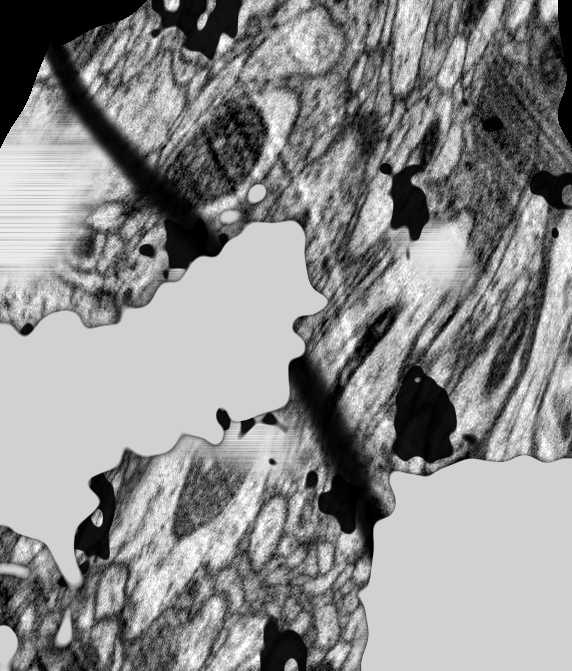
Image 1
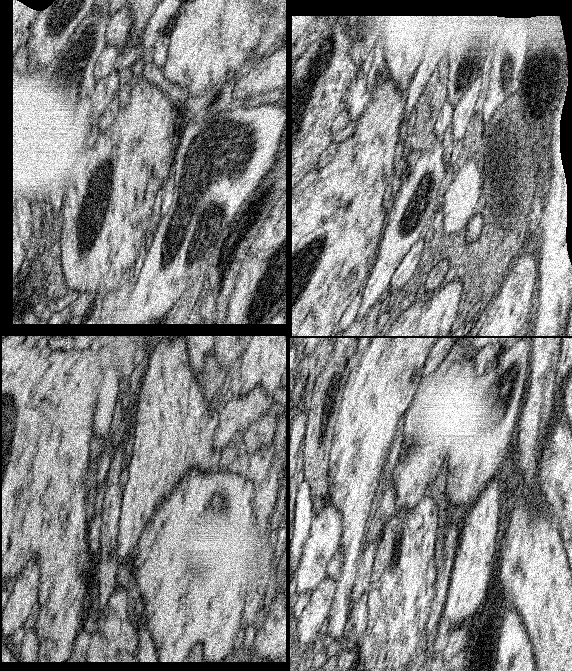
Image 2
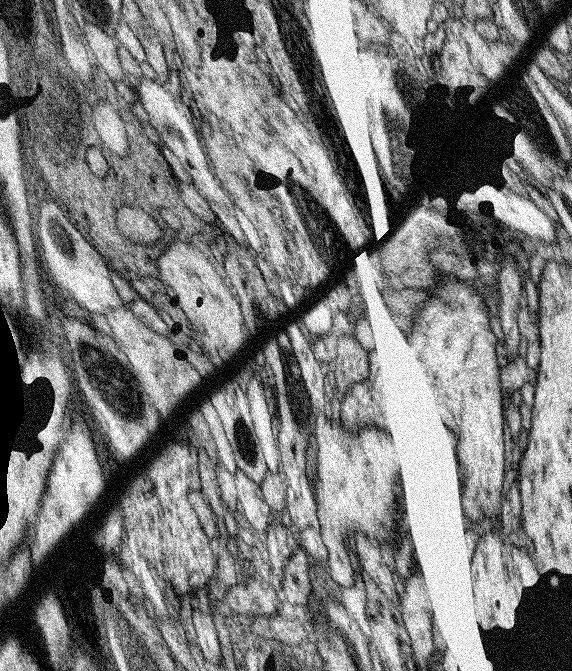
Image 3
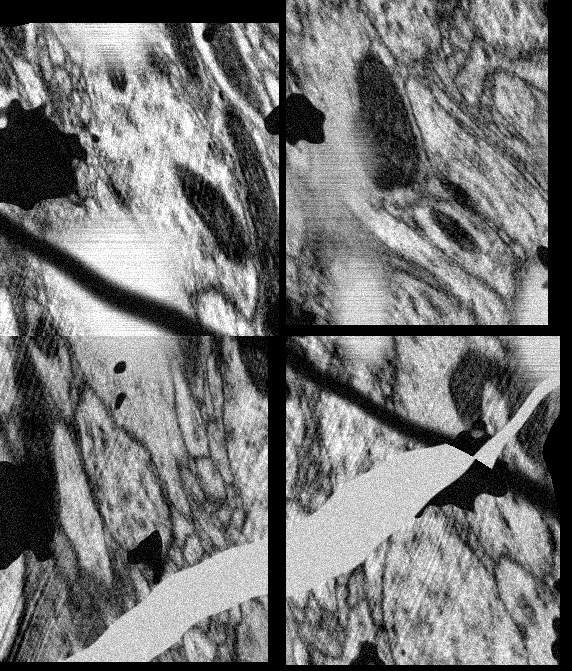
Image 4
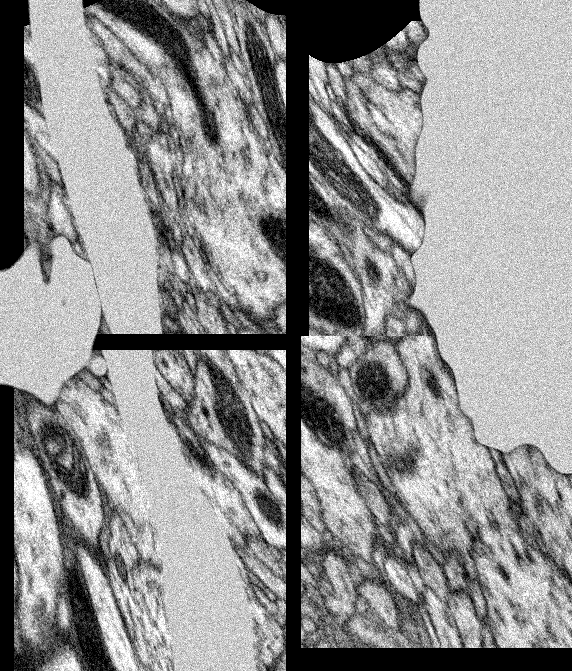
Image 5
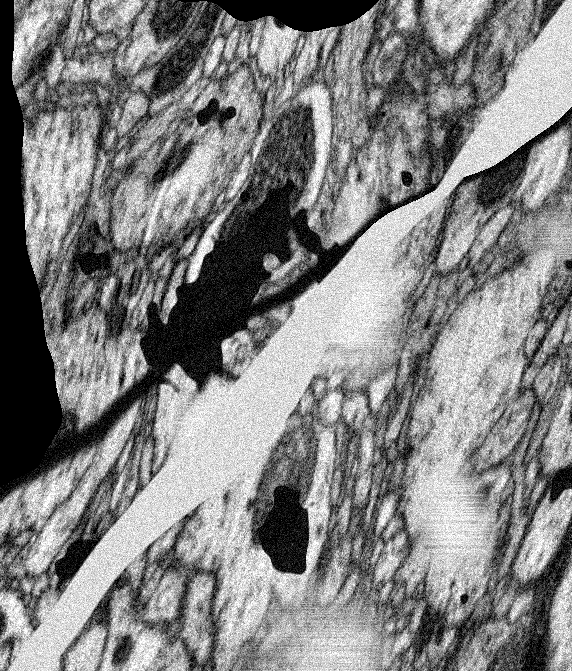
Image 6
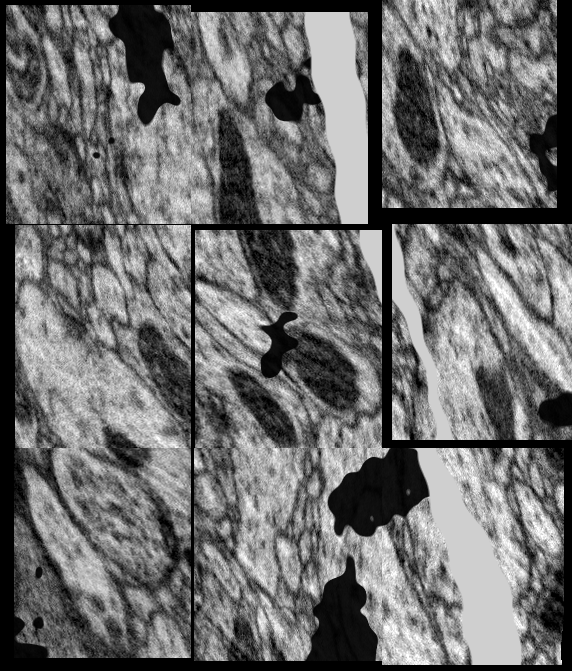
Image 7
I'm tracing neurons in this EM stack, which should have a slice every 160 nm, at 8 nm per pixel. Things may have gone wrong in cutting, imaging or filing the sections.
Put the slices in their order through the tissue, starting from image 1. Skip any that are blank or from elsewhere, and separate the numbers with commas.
1, 6, 2, 3, 5, 4, 7

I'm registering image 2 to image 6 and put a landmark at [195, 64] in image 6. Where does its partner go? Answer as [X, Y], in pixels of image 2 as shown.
[77, 87]

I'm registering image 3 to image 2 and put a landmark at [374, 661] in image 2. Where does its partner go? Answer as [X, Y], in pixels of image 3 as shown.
[197, 564]

